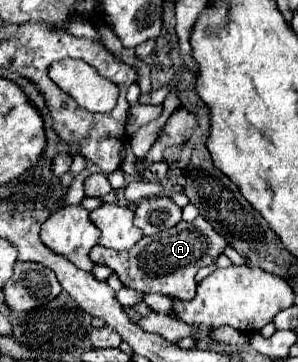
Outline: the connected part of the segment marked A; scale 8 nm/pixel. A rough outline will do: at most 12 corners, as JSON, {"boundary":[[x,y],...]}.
{"boundary":[[204,217],[90,259],[138,293],[192,299],[228,241]]}

